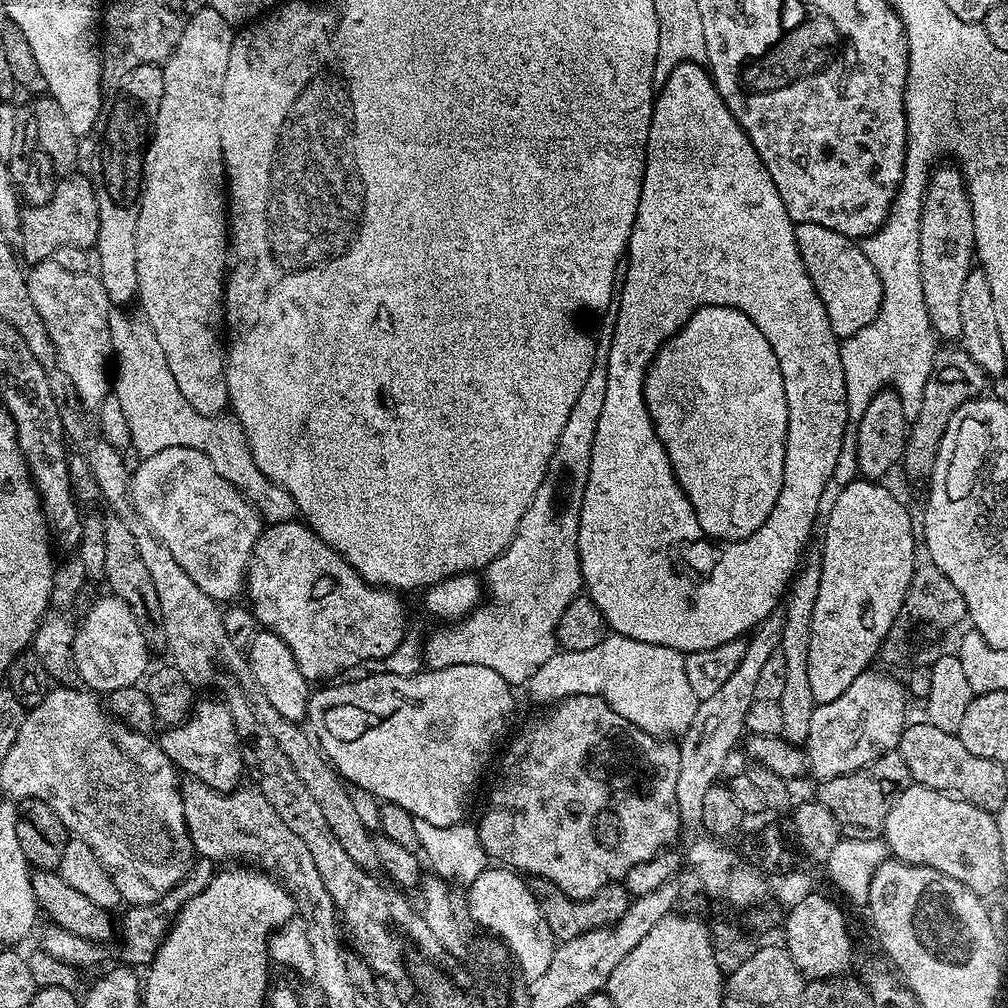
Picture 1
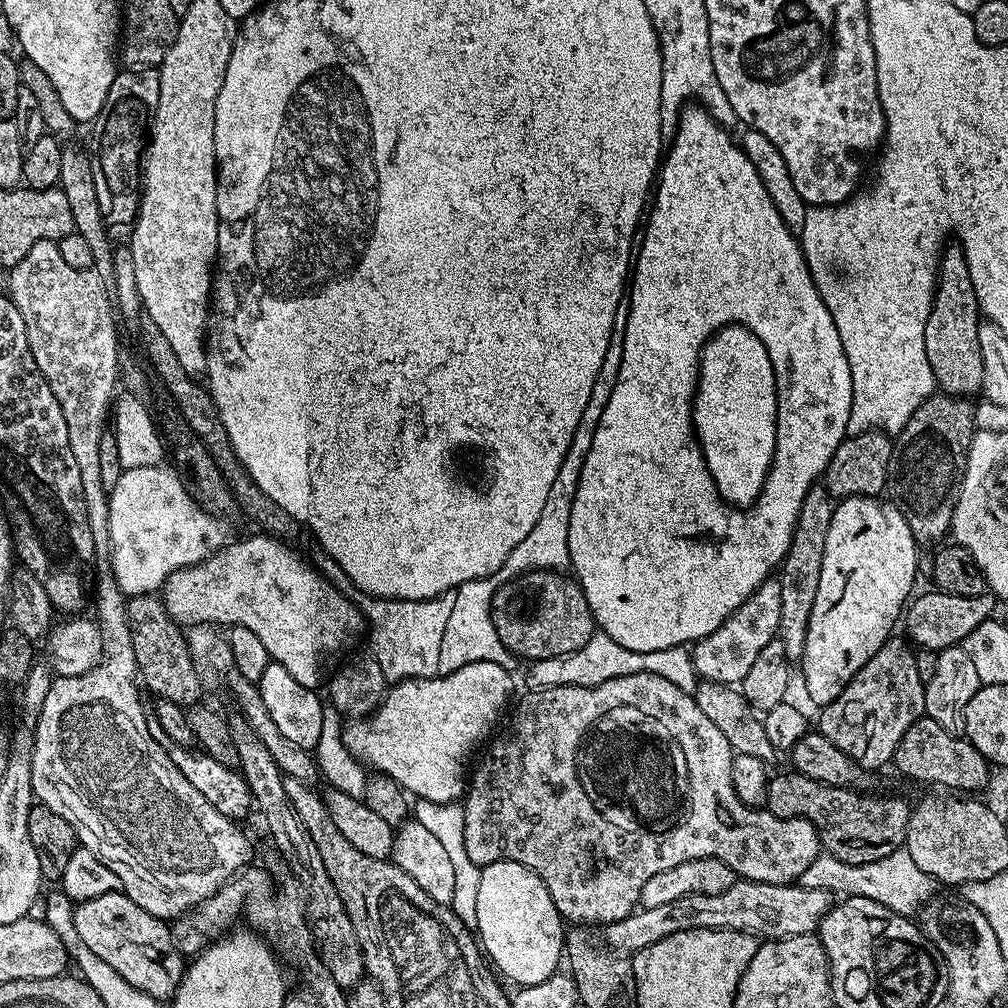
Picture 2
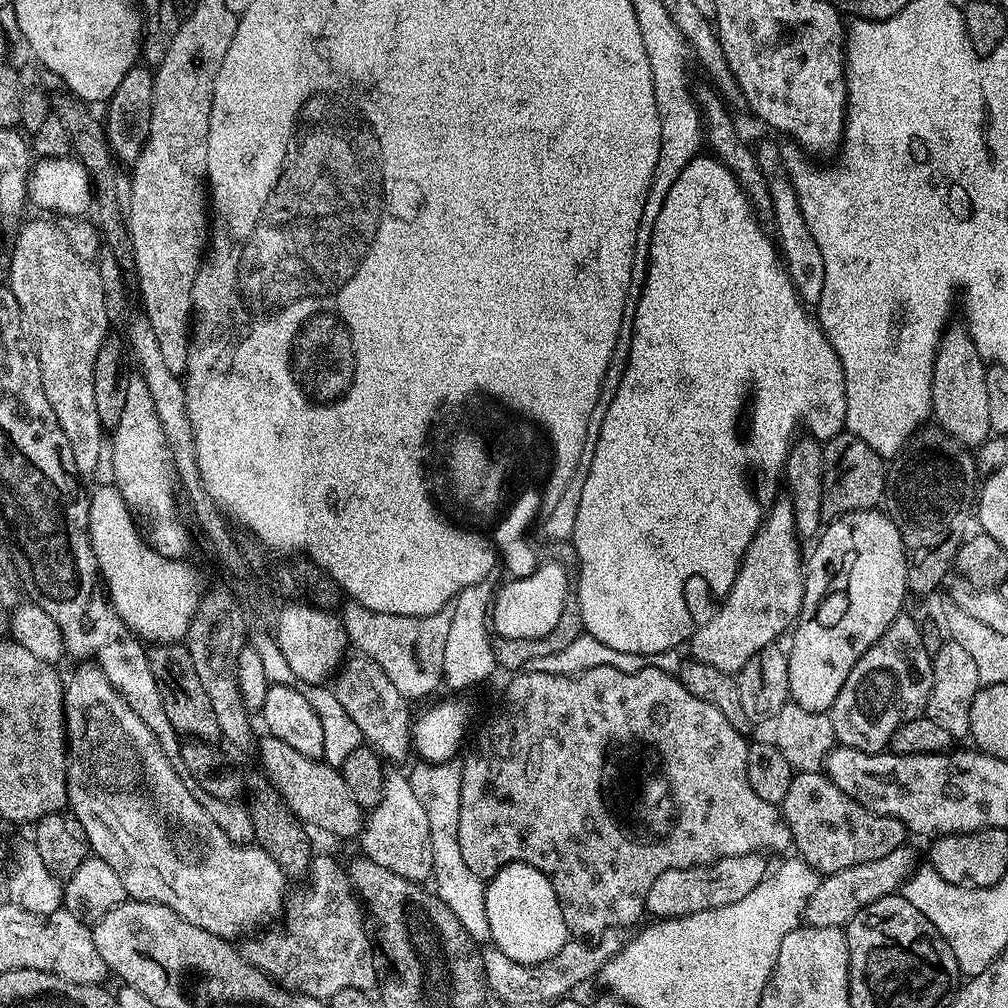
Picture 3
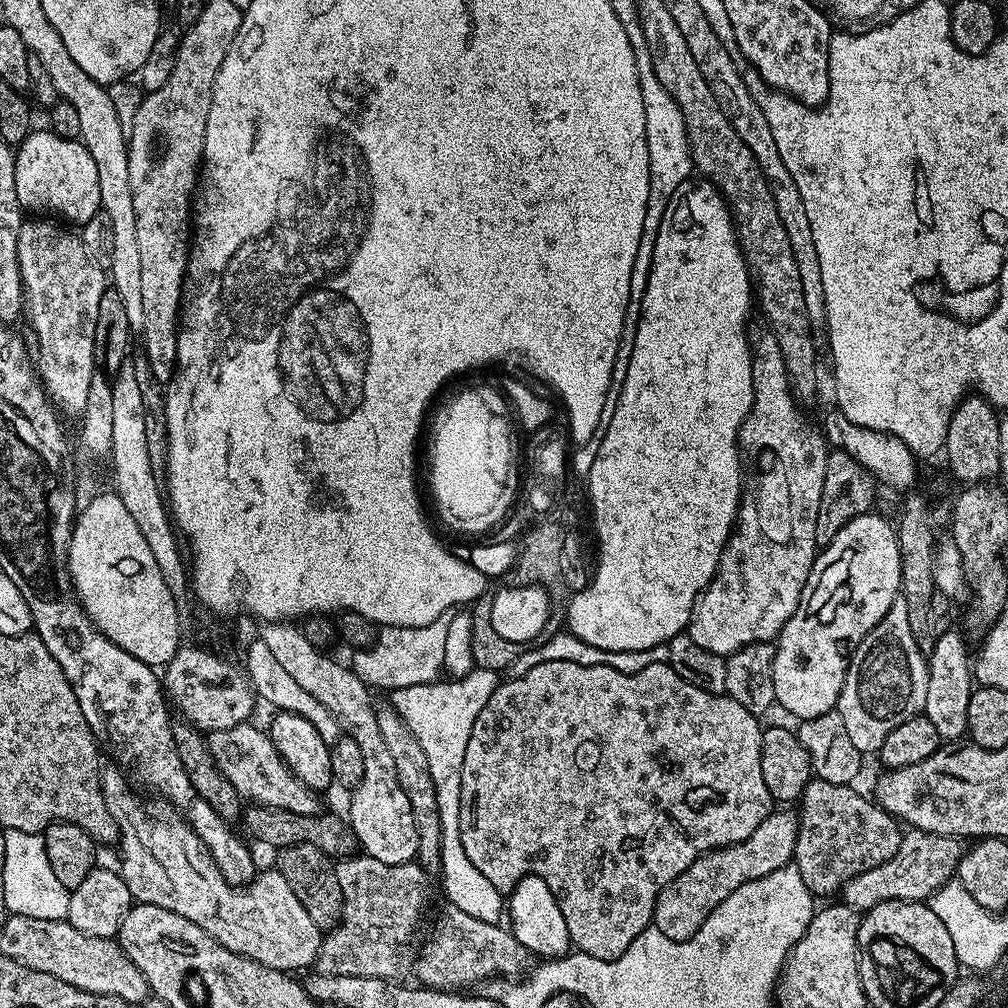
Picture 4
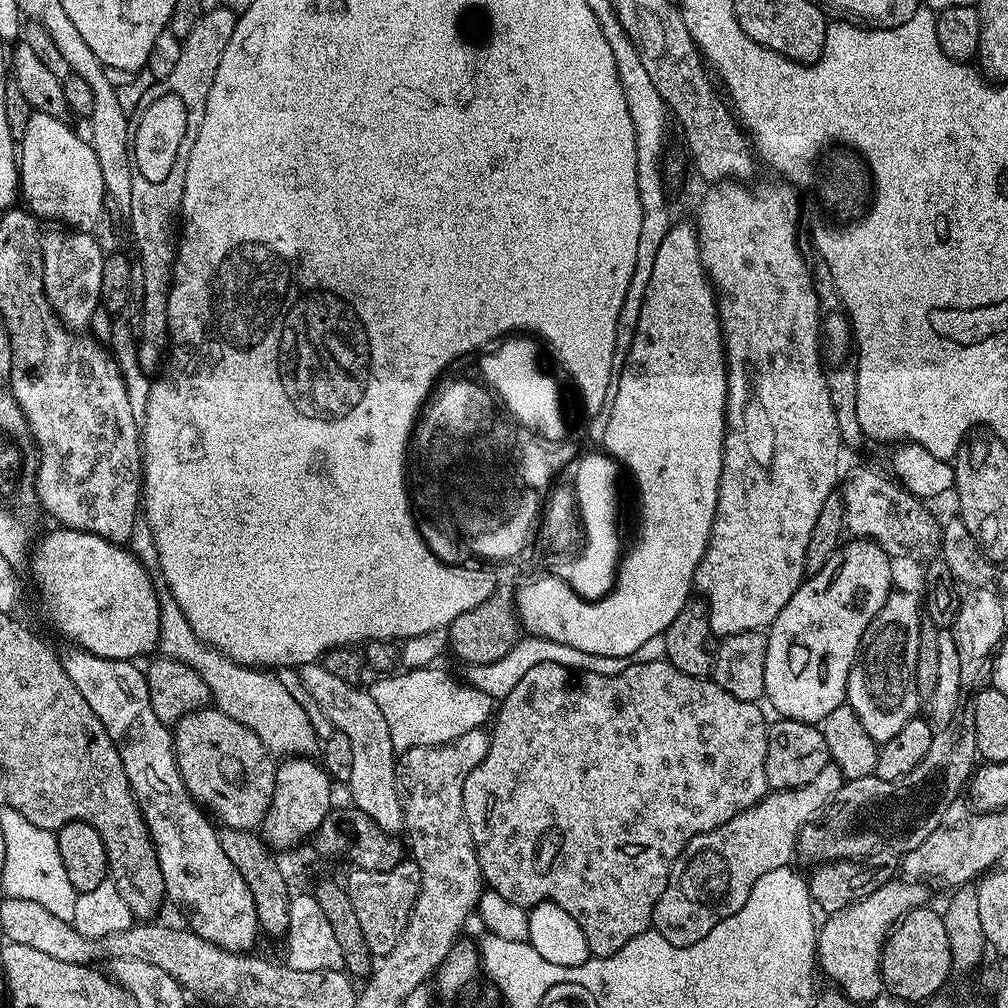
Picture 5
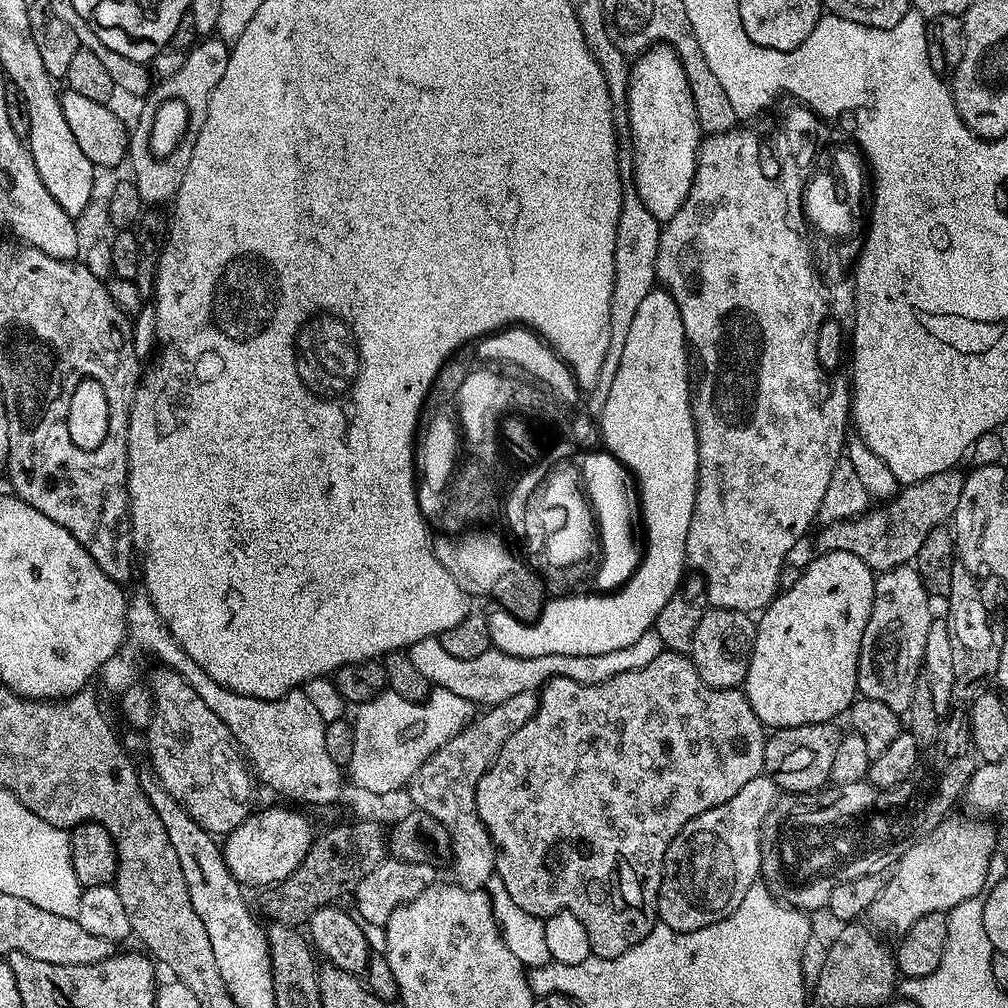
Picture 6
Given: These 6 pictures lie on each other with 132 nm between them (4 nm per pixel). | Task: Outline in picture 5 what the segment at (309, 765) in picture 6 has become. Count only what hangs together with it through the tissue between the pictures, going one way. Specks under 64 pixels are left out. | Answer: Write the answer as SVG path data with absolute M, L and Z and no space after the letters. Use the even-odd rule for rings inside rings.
M137 522L127 547L135 552L138 562L142 562L144 569L152 575L152 585L160 607L159 651L165 657L192 667L209 687L211 703L219 712L234 718L234 722L242 722L246 730L258 734L262 746L266 746L273 757L315 757L318 752L318 739L314 728L306 716L306 711L294 700L278 676L268 670L247 668L244 664L234 662L229 656L198 638L198 634L194 634L190 622L186 622L186 614L182 614L182 606L178 606L166 578L162 575L162 562L158 562L158 548L154 546L154 534L150 534L150 526Z

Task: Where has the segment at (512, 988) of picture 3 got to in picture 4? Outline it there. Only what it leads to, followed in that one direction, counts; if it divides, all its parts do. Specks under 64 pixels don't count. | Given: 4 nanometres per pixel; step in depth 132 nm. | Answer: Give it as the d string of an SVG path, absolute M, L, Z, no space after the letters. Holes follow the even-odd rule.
M447 903L443 907L440 921L430 939L421 946L416 960L416 976L421 985L441 990L466 990L476 983L519 977L519 972L529 967L529 951L519 944L518 938L507 927L479 921L453 904Z

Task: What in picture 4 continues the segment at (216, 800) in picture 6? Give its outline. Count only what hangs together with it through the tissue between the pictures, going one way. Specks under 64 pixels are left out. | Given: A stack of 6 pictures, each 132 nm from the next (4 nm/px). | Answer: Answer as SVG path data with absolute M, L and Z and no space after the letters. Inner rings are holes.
M247 722L230 729L218 729L207 737L208 749L220 773L227 778L230 786L234 786L240 797L253 805L261 804L303 816L321 815L317 789L307 788L288 769L267 731L263 727L255 728L253 724Z

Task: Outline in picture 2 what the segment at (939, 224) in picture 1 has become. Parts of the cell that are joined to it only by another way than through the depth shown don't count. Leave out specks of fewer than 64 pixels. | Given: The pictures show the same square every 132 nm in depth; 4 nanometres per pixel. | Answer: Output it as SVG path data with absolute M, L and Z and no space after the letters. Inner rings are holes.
M952 242L940 254L940 267L936 269L936 290L932 293L930 318L926 318L926 358L934 374L939 391L950 396L972 398L981 391L982 359L978 348L978 328L982 321L980 315L980 296L976 293L974 273L966 262L966 254L959 243Z

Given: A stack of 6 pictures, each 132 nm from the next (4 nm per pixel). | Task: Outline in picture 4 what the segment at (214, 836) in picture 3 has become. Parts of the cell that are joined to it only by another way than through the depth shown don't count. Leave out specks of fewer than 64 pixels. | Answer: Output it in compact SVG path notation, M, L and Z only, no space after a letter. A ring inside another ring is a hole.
M105 767L101 771L100 785L106 798L106 806L118 829L118 871L135 903L162 906L162 910L182 914L182 918L190 918L194 926L202 926L202 930L206 930L210 938L222 942L226 950L234 950L234 954L242 954L279 972L292 974L297 971L295 968L304 968L307 964L308 967L315 965L316 956L320 953L322 929L316 925L314 918L310 918L310 914L306 914L306 906L298 902L294 890L290 890L290 882L286 882L280 872L257 871L256 877L243 886L226 882L198 834L194 834L188 821L177 809L176 812L172 809L175 807L171 803L156 798L153 804L143 804L132 793L127 778L116 768Z

